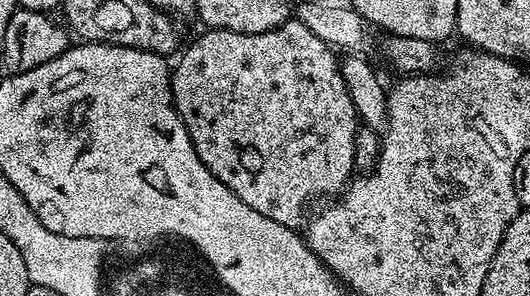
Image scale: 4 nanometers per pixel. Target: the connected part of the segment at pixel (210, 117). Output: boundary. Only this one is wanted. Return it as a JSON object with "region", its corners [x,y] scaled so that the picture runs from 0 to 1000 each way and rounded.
{"region":[[[547,61],[532,88],[494,115],[449,115],[442,101],[425,95],[385,101],[379,111],[379,122],[347,179],[343,179],[345,172],[338,179],[340,206],[328,216],[321,243],[325,341],[358,453],[358,480],[366,493],[374,534],[381,534],[389,574],[396,574],[396,588],[404,588],[404,601],[411,601],[434,645],[449,655],[449,669],[457,669],[457,682],[464,682],[464,696],[472,696],[472,709],[487,709],[487,723],[502,723],[502,736],[542,770],[564,774],[575,740],[574,699],[594,662],[619,662],[611,669],[640,662],[666,605],[672,564],[668,466],[675,429],[675,395],[668,345],[660,331],[660,304],[653,304],[653,277],[642,247],[636,179],[626,152],[608,142],[608,128],[600,128],[600,115],[577,101],[577,88],[570,88],[570,74],[557,61]]]}

